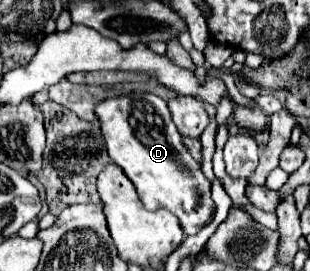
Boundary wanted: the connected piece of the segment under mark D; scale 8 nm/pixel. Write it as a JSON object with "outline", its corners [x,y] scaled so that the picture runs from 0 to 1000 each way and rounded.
{"outline":[[[426,336],[387,358],[348,358],[310,387],[310,432],[342,520],[355,587],[394,616],[406,653],[445,697],[471,771],[529,764],[555,779],[600,867],[632,867],[690,801],[690,742],[677,727],[677,675],[652,616],[619,587],[587,528],[535,380],[490,343]]]}

